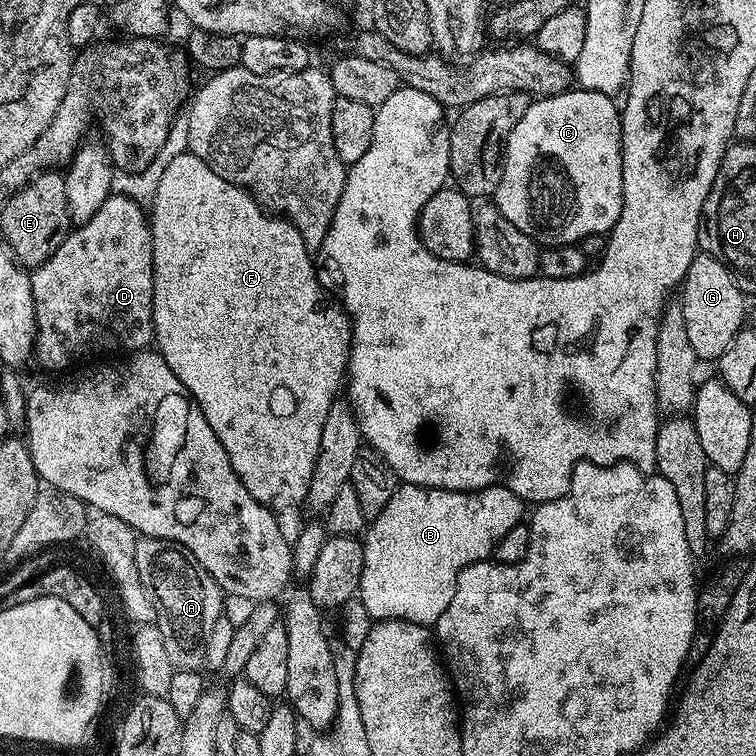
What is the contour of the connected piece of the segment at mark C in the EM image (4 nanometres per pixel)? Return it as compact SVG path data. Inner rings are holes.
M579 86L553 96L541 96L533 99L528 105L526 114L522 114L522 118L518 118L514 130L508 135L508 143L504 145L504 169L494 193L494 203L501 214L512 222L518 230L541 246L576 244L587 236L611 232L622 214L622 186L624 183L622 182L622 150L620 149L620 114L621 109L613 97L601 92L591 92Z

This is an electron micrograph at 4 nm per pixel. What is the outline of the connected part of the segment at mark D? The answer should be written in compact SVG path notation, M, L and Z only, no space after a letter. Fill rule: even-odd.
M110 194L106 198L106 202L102 202L102 206L98 206L98 210L92 218L86 223L73 227L67 238L62 242L62 246L58 246L58 250L54 250L54 254L50 254L50 258L46 258L46 262L42 262L36 268L31 269L33 288L33 304L36 311L36 334L34 347L34 360L41 364L44 368L53 368L54 371L60 372L63 368L68 368L71 364L76 364L79 360L84 360L87 356L104 356L107 352L124 352L120 354L131 354L134 352L145 351L153 343L152 334L152 225L149 217L142 209L141 203L131 200L125 196L117 196Z

